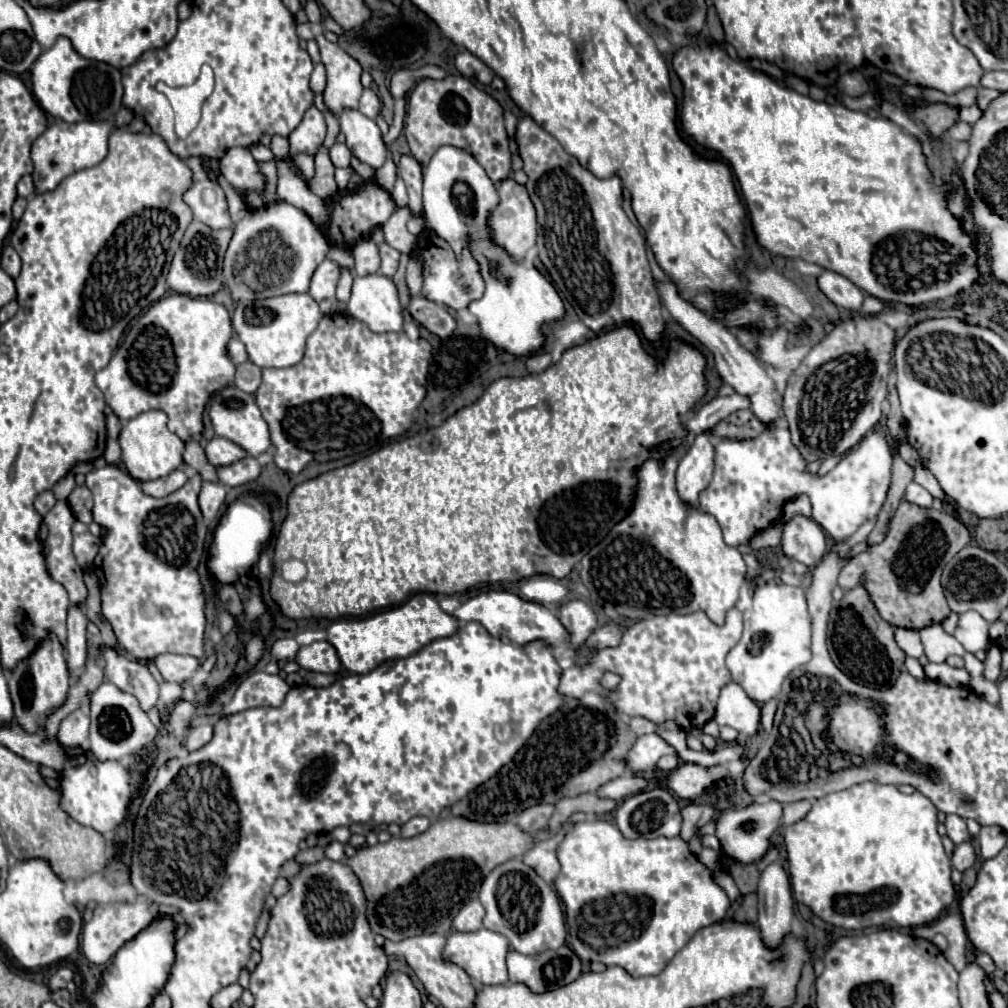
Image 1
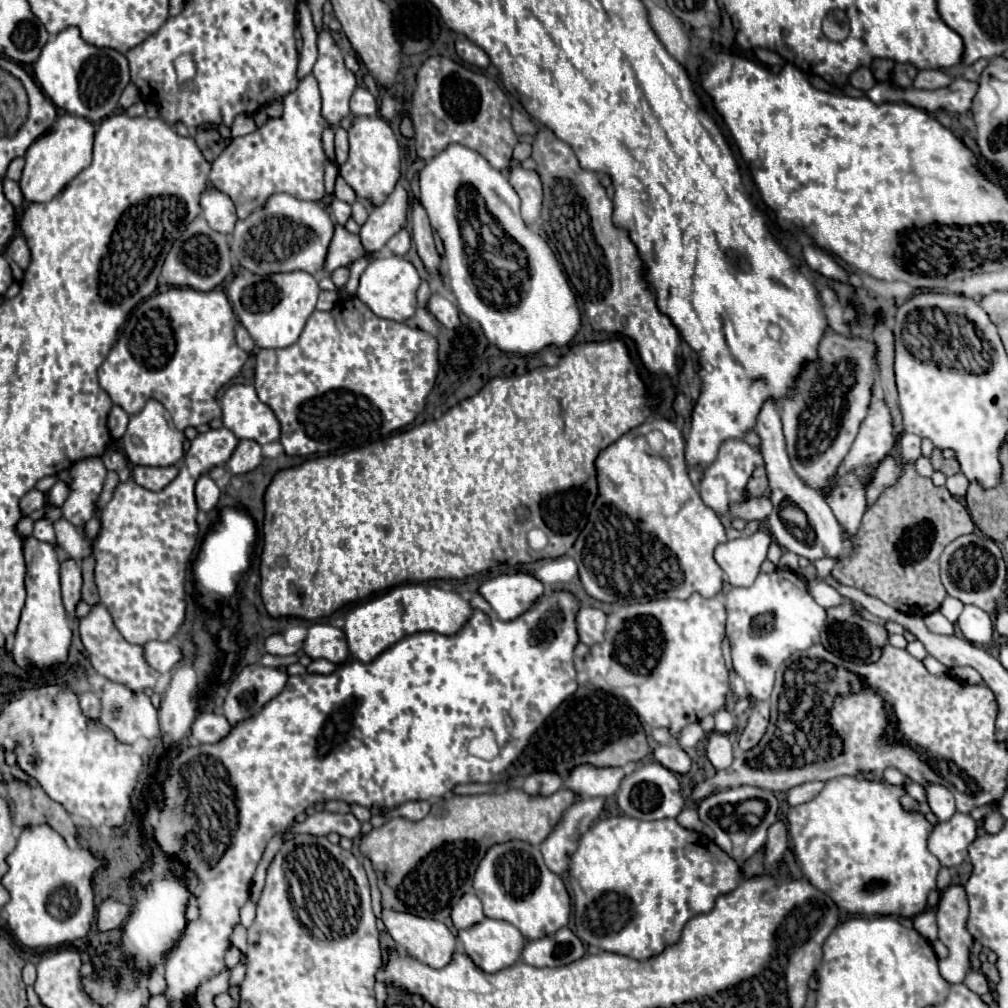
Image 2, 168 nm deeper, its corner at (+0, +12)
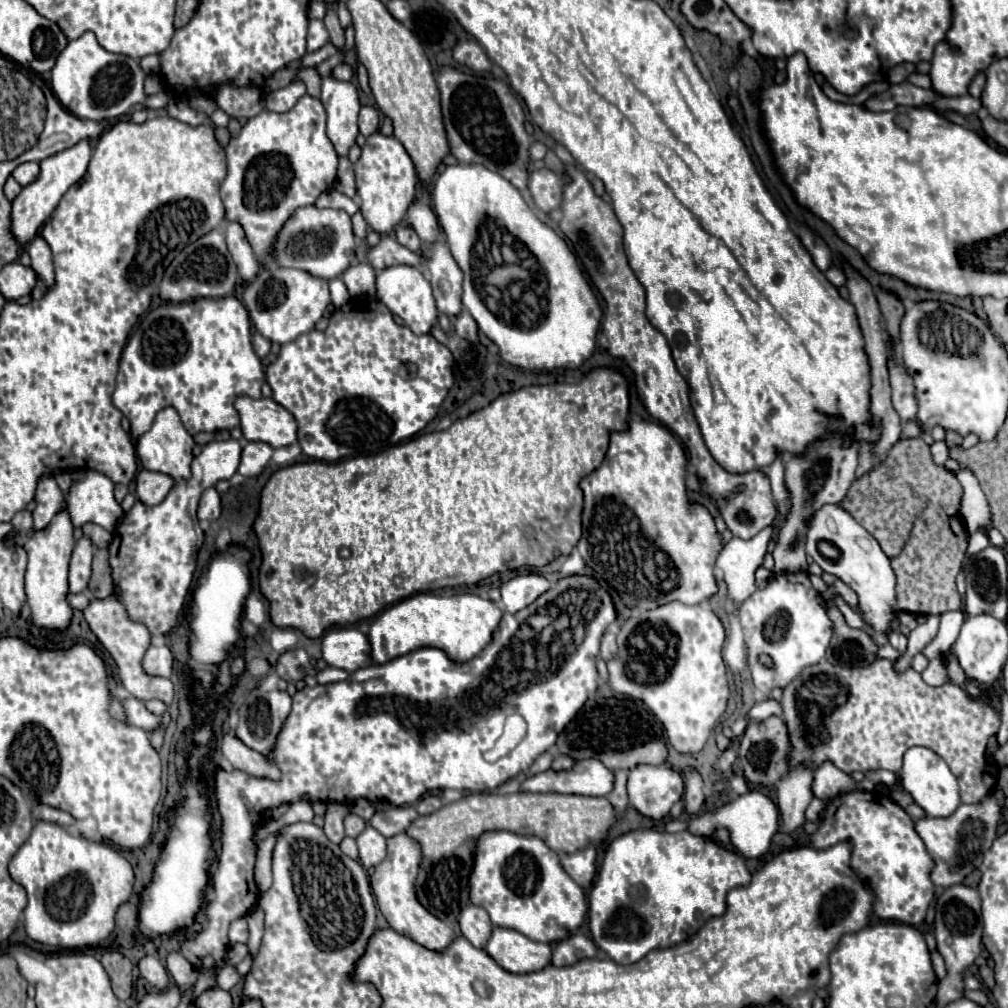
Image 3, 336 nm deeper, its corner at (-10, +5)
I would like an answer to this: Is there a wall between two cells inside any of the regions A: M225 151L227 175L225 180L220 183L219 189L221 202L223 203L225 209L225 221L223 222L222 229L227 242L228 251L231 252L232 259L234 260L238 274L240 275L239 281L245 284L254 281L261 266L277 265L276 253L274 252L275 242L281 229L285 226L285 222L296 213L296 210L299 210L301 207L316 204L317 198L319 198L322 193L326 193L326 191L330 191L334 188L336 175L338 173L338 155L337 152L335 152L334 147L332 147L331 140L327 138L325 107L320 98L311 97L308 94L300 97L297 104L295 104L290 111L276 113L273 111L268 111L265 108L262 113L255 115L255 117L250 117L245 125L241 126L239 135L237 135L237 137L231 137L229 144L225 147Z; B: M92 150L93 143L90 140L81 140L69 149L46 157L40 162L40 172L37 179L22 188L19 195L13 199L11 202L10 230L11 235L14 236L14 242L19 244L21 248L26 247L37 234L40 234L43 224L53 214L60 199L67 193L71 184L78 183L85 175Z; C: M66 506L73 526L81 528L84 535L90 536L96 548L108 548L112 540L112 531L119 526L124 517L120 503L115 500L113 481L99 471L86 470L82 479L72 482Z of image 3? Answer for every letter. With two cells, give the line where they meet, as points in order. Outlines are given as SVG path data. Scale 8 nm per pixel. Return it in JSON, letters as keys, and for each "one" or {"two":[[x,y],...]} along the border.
{"A":{"two":[[225,221],[235,221],[242,228],[248,244],[262,265]]},"B":"one","C":{"two":[[79,527],[89,521],[100,524],[111,532]]}}

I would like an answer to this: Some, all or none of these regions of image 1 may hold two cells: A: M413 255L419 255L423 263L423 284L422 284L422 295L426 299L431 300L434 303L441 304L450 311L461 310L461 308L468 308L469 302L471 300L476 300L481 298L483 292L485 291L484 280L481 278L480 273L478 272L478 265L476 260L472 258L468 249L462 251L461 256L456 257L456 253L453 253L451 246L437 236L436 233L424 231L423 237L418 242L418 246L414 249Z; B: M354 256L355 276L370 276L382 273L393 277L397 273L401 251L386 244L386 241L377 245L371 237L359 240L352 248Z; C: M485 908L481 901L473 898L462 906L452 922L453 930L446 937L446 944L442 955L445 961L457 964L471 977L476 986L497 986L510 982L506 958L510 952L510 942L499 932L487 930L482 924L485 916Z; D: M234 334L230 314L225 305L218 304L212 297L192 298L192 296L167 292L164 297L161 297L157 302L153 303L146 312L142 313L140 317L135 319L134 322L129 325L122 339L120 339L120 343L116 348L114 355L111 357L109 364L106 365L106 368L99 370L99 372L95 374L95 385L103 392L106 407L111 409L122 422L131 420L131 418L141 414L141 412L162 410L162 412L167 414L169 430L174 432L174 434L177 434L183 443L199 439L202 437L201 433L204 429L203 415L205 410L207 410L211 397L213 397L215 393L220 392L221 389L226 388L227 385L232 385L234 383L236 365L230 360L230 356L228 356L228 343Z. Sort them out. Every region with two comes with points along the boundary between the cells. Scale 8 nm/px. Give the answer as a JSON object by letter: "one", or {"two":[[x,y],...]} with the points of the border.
{"A":"one","B":{"two":[[378,245],[380,259],[380,272]]},"C":{"two":[[484,927],[474,931],[453,930]]},"D":"one"}

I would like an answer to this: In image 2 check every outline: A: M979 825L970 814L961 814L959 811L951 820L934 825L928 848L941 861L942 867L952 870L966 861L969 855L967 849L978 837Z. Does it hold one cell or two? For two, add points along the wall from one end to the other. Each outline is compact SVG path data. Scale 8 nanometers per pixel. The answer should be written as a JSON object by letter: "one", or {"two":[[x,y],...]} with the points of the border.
{"A":"one"}

